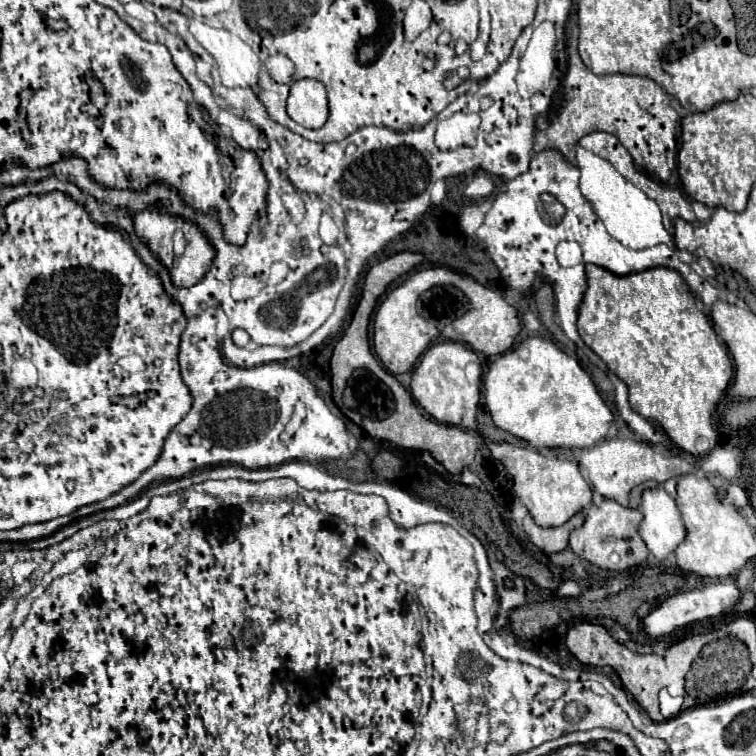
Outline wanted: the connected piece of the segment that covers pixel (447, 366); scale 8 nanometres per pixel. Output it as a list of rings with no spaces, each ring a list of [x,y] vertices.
[[[437,342],[433,344],[419,360],[412,372],[410,384],[411,395],[421,408],[425,408],[435,420],[443,424],[463,426],[463,428],[475,428],[475,410],[479,404],[479,382],[471,382],[467,378],[467,366],[475,362],[479,364],[479,358],[473,350],[469,350],[461,342]]]

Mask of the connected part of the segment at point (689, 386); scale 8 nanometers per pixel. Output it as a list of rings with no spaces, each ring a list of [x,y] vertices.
[[[595,264],[585,266],[587,290],[581,302],[581,338],[599,354],[611,372],[615,372],[629,388],[629,404],[645,418],[657,422],[667,436],[685,452],[707,456],[717,444],[717,432],[711,424],[711,412],[717,400],[729,386],[733,366],[727,348],[717,340],[709,318],[697,308],[695,298],[681,278],[671,268],[651,268],[645,272],[617,276]]]

